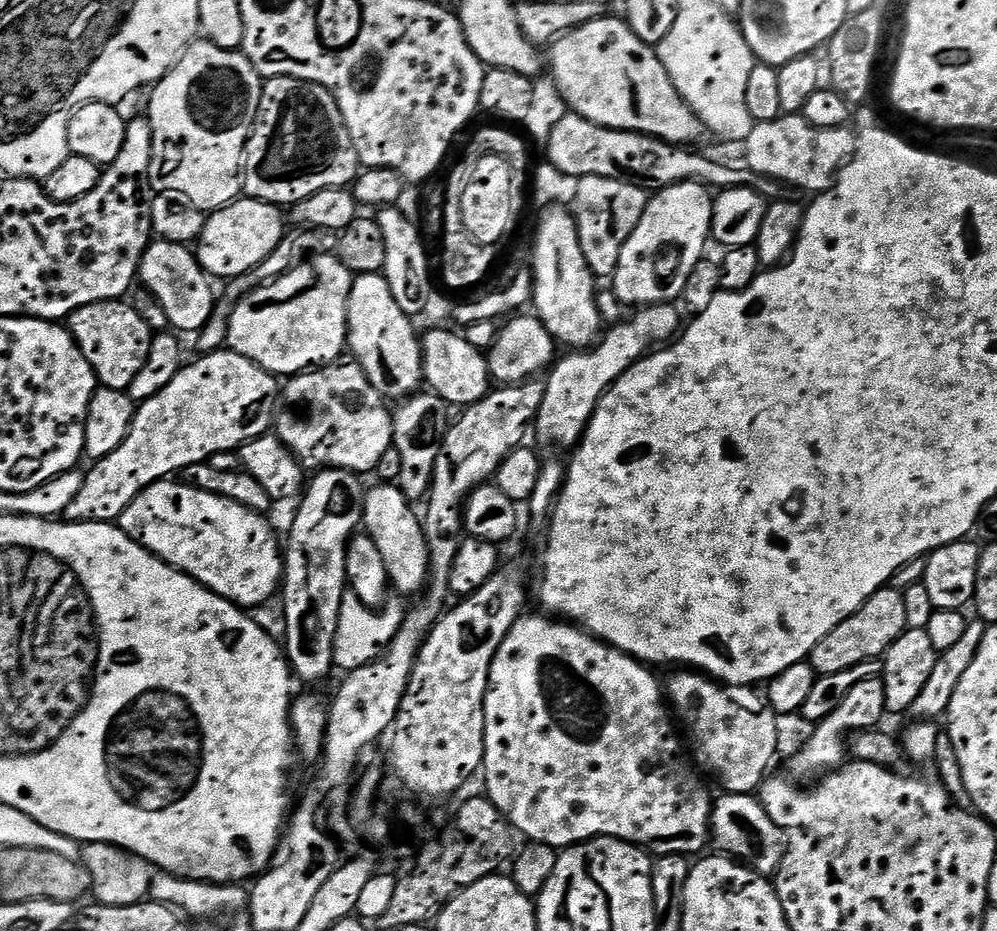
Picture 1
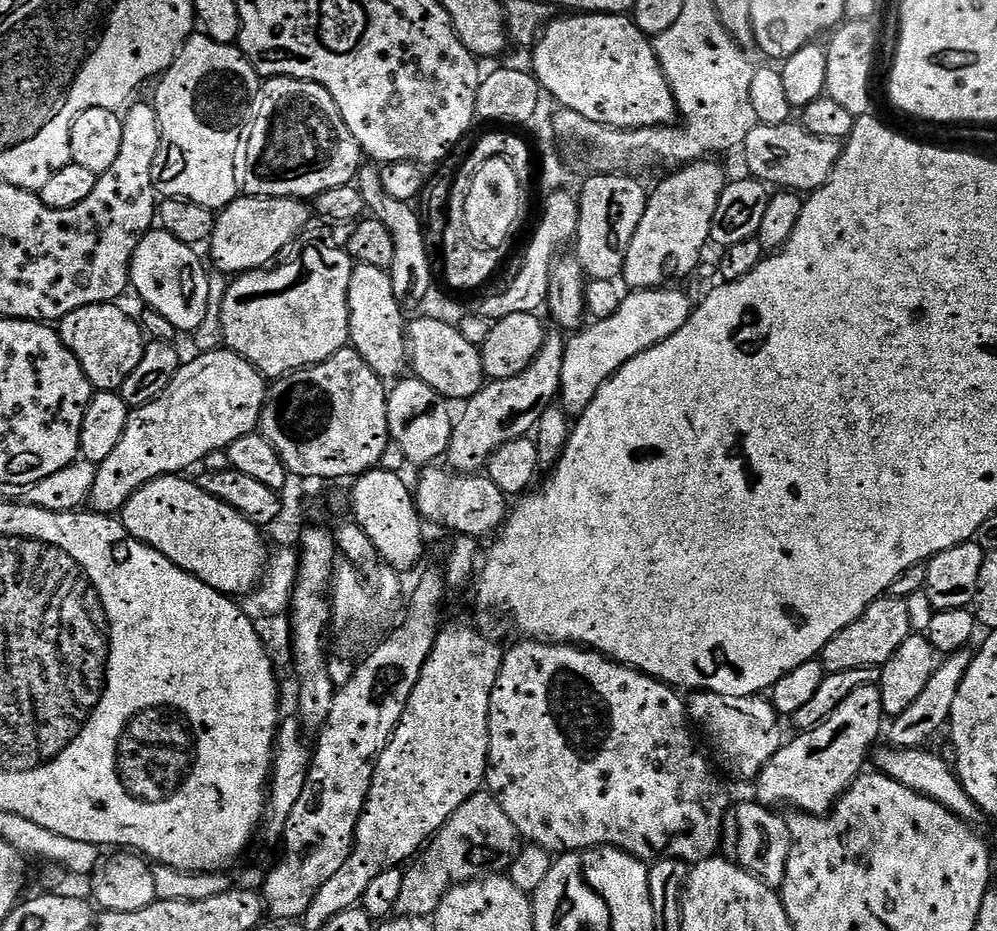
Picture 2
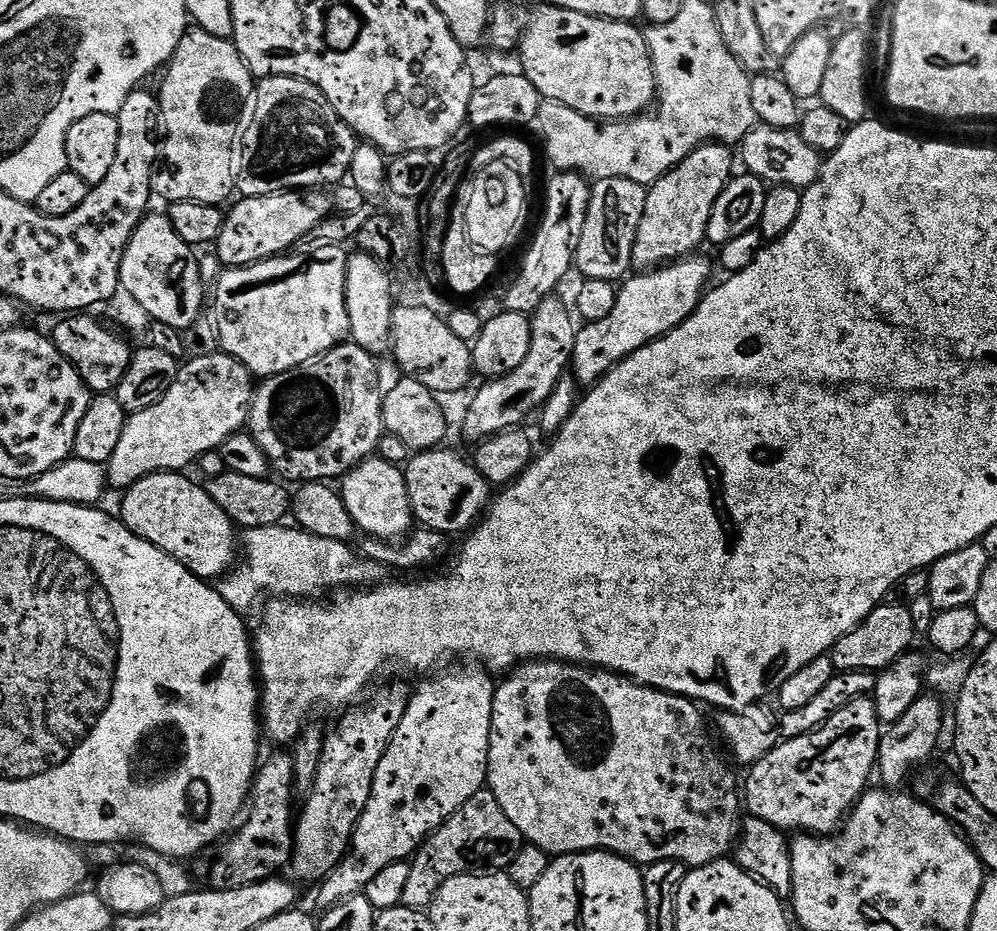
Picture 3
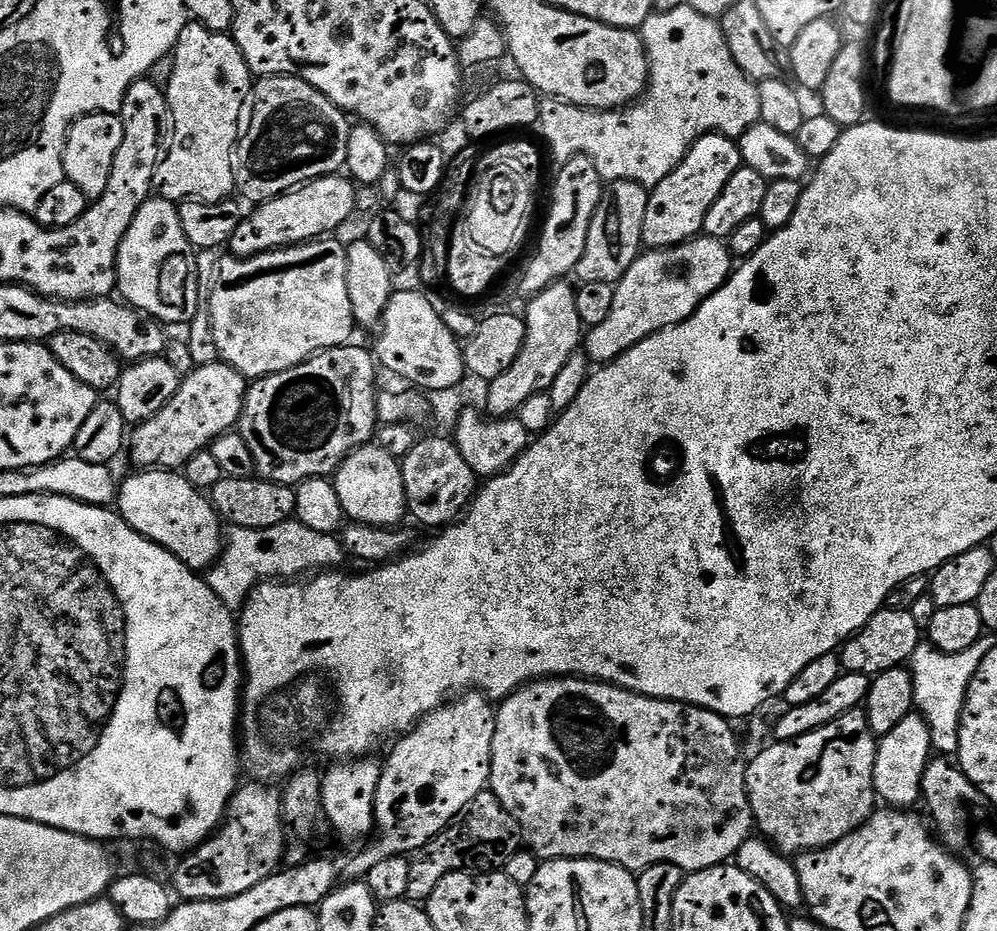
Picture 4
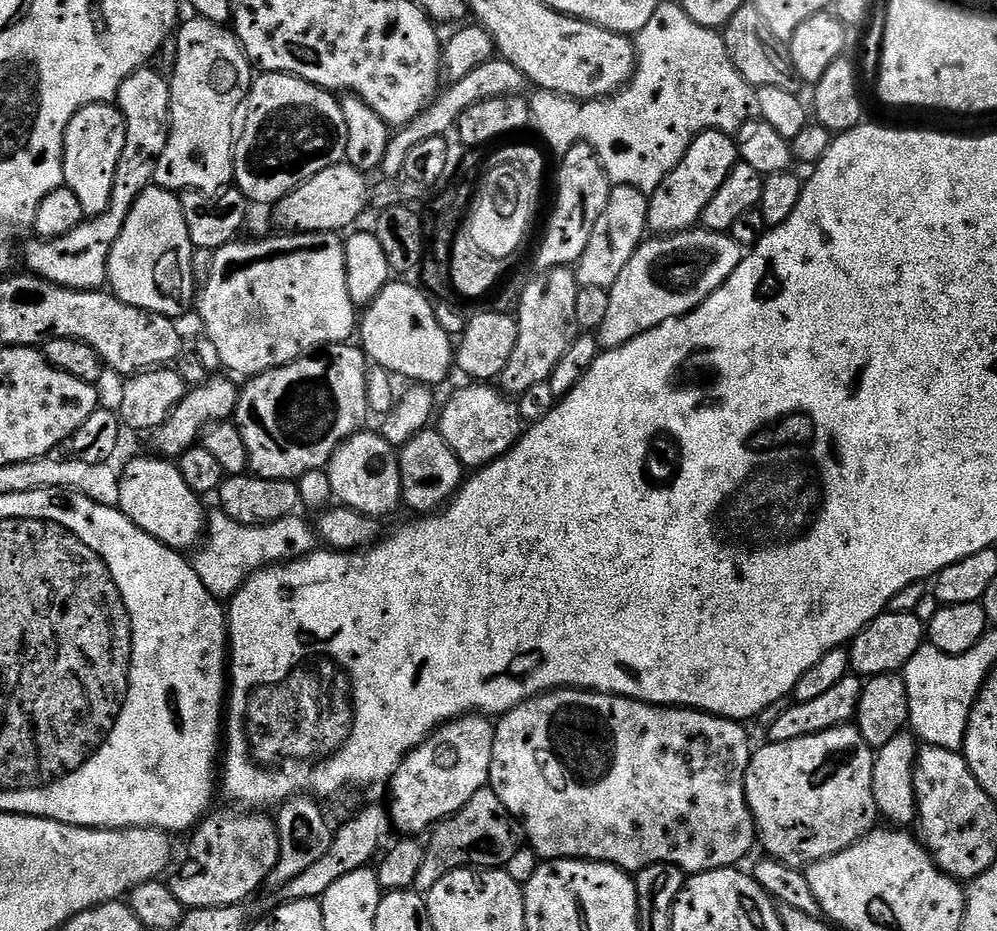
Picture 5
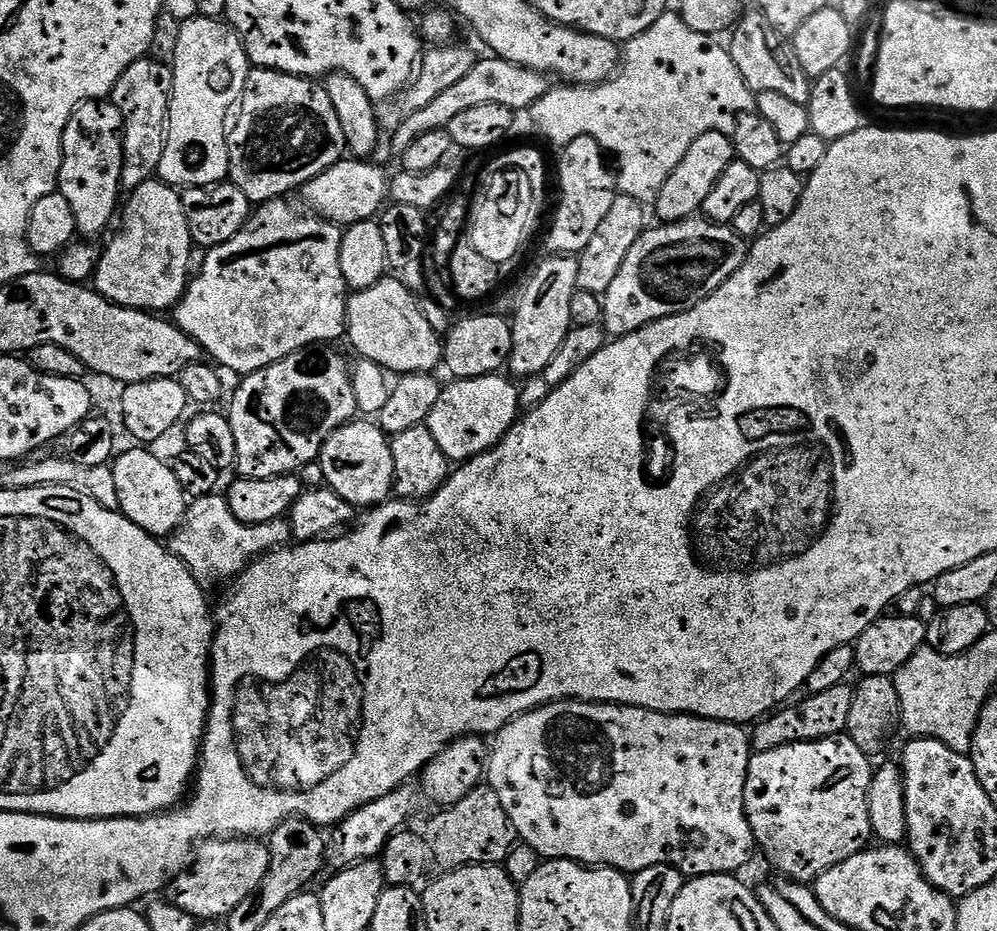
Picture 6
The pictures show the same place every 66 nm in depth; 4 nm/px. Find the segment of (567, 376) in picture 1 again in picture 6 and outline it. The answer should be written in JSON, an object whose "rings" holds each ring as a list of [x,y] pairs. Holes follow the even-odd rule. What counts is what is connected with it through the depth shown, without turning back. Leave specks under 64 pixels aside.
{"rings":[[[693,218],[679,220],[676,224],[661,223],[656,227],[660,228],[649,227],[638,238],[638,242],[630,246],[630,254],[626,254],[622,270],[618,270],[614,282],[610,282],[610,290],[604,292],[602,323],[609,337],[629,336],[655,320],[676,316],[698,306],[698,302],[712,296],[718,286],[726,283],[744,265],[744,259],[748,256],[749,241],[727,224],[712,224],[703,218]]]}

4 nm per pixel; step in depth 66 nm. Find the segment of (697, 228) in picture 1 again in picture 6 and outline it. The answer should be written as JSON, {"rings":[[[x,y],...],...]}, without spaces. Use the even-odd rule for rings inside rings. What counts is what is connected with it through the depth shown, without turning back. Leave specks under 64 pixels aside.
{"rings":[[[707,132],[702,134],[686,150],[686,158],[678,162],[678,170],[666,178],[666,186],[658,193],[654,201],[657,221],[666,224],[676,224],[679,220],[691,220],[700,212],[702,202],[706,202],[706,197],[710,195],[710,190],[714,190],[714,182],[722,178],[722,173],[726,171],[726,166],[730,166],[732,160],[737,159],[736,148],[732,145],[732,137],[726,132]]]}

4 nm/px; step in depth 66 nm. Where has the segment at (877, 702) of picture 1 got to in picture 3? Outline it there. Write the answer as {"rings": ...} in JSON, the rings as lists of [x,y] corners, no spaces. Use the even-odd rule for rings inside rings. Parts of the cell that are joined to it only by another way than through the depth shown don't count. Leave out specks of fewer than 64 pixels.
{"rings":[[[872,696],[854,698],[838,714],[834,714],[821,728],[808,732],[793,740],[784,740],[769,750],[757,764],[747,769],[748,785],[743,785],[746,808],[757,820],[770,822],[785,834],[815,834],[826,836],[835,833],[843,825],[847,815],[856,807],[861,796],[869,787],[868,779],[873,779],[874,769],[880,754],[882,723]]]}

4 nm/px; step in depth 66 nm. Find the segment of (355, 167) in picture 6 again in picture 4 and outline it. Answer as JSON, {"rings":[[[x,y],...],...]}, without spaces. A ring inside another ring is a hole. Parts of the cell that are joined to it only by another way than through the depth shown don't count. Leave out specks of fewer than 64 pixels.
{"rings":[[[347,175],[323,176],[301,184],[299,188],[284,192],[273,200],[253,207],[252,213],[241,219],[240,225],[229,238],[227,247],[231,255],[247,258],[275,248],[291,248],[306,240],[318,240],[336,231],[356,212],[357,185]]]}

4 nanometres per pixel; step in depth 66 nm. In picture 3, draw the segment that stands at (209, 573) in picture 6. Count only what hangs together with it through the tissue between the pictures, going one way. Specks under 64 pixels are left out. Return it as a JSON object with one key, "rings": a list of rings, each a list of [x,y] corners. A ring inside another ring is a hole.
{"rings":[[[287,523],[275,524],[274,526],[262,526],[261,528],[249,528],[243,533],[242,536],[242,559],[219,581],[218,590],[222,594],[222,598],[226,598],[226,606],[233,608],[238,615],[242,617],[247,617],[248,612],[252,612],[259,609],[261,606],[268,603],[269,600],[273,598],[304,598],[308,592],[308,580],[329,580],[332,584],[348,584],[349,589],[356,590],[361,586],[375,586],[381,582],[387,581],[390,576],[390,570],[382,562],[374,562],[373,560],[365,560],[363,556],[360,555],[359,551],[351,543],[344,543],[342,541],[335,540],[332,538],[322,538],[316,537],[312,533],[301,530],[299,527],[291,526],[288,528]]]}

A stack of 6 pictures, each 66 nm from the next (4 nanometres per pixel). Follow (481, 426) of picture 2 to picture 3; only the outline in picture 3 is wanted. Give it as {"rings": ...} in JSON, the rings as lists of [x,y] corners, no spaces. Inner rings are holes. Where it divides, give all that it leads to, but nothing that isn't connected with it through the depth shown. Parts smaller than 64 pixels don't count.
{"rings":[[[556,299],[543,300],[538,306],[538,310],[531,313],[530,354],[526,354],[522,366],[518,366],[518,370],[510,370],[510,374],[505,376],[485,379],[484,385],[473,394],[472,401],[469,402],[468,409],[464,412],[464,436],[466,439],[472,440],[471,442],[479,442],[487,440],[490,436],[497,436],[499,432],[509,432],[512,428],[520,428],[523,425],[523,420],[532,411],[533,415],[537,410],[543,408],[546,398],[550,398],[550,394],[554,394],[554,386],[558,386],[560,379],[569,371],[578,324],[572,321],[572,318],[574,319],[573,309],[569,305],[568,309],[562,301]]]}

